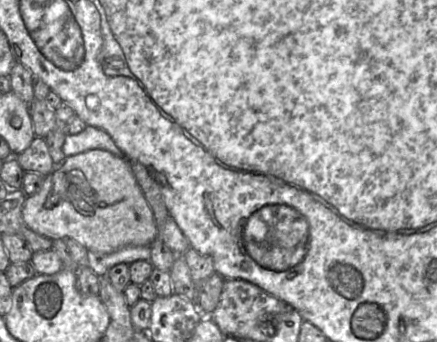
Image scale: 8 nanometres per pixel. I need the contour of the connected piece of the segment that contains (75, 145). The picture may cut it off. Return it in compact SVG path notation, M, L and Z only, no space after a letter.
M89 125L78 134L67 134L62 147L66 157L92 149L104 149L117 156L123 155L107 132Z

